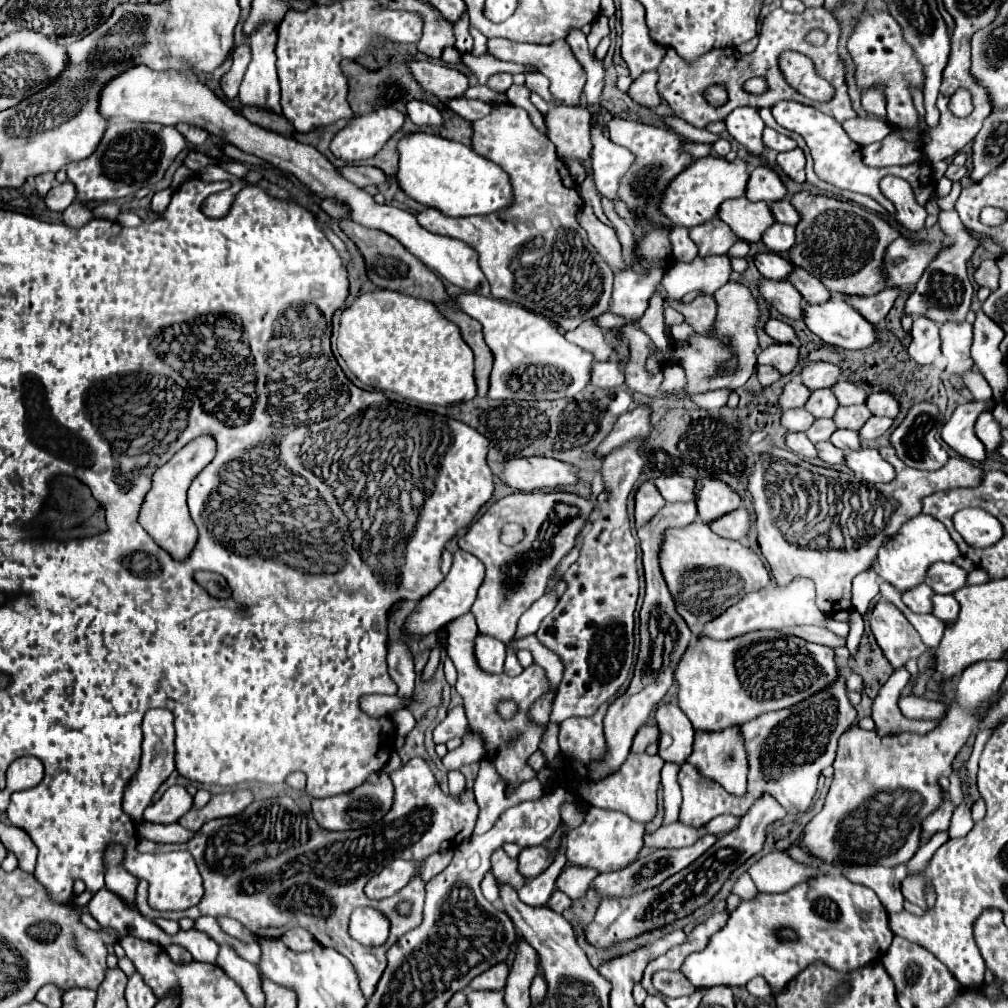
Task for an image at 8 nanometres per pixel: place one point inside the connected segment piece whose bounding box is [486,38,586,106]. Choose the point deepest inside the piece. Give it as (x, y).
(556, 61)

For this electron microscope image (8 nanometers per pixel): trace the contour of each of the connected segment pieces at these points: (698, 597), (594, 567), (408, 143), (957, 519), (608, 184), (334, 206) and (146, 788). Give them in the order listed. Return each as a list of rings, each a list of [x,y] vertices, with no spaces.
[[[702,520],[678,530],[666,530],[666,534],[662,534],[662,552],[658,558],[676,610],[694,634],[698,634],[706,622],[720,616],[728,606],[736,604],[746,592],[770,584],[768,570],[748,546],[714,534]]]
[[[642,440],[628,444],[604,460],[600,472],[604,490],[608,492],[606,508],[600,510],[592,522],[592,530],[584,536],[580,558],[562,576],[566,592],[536,632],[542,646],[554,650],[564,664],[564,676],[550,716],[554,722],[562,722],[570,716],[592,716],[602,702],[610,700],[620,690],[636,660],[634,610],[640,580],[636,572],[636,542],[626,514],[626,498],[642,472],[642,458],[638,456],[640,444]]]
[[[428,132],[404,134],[398,142],[396,180],[412,200],[442,210],[448,216],[476,216],[506,208],[512,202],[508,174],[460,142]]]
[[[964,508],[964,510],[956,512],[954,514],[954,528],[974,548],[992,546],[1004,534],[998,518],[994,518],[986,510],[978,510],[978,508]]]
[[[592,114],[590,122],[590,136],[592,136],[592,168],[594,168],[594,182],[602,196],[606,196],[610,202],[620,200],[618,198],[618,186],[622,180],[622,174],[634,164],[634,156],[630,150],[624,150],[624,146],[618,146],[610,142],[608,134],[604,132],[604,124],[598,122],[600,114]]]
[[[324,200],[320,206],[322,206],[322,210],[328,216],[338,218],[340,220],[340,228],[356,242],[356,246],[360,248],[362,256],[366,258],[368,278],[376,286],[388,288],[388,290],[398,290],[402,294],[408,294],[408,296],[414,296],[414,298],[422,298],[426,302],[432,302],[450,322],[454,322],[460,328],[462,338],[466,340],[466,344],[472,346],[472,352],[474,352],[474,378],[476,378],[476,386],[478,386],[478,396],[486,396],[486,392],[488,392],[488,378],[490,378],[490,370],[492,370],[492,352],[490,352],[490,348],[484,342],[480,322],[476,322],[474,318],[470,318],[468,314],[464,314],[464,312],[458,310],[458,304],[448,296],[448,292],[446,292],[446,288],[442,284],[442,278],[438,274],[434,274],[430,268],[426,268],[418,258],[414,258],[414,254],[410,254],[390,234],[386,234],[382,230],[372,230],[372,228],[358,226],[358,224],[350,222],[350,216],[346,214],[346,206],[342,206],[342,202]]]
[[[148,710],[142,722],[142,730],[144,730],[144,742],[142,742],[142,762],[140,768],[136,772],[136,776],[128,782],[126,790],[124,790],[124,802],[122,802],[122,810],[134,820],[142,820],[142,812],[144,808],[150,804],[154,792],[160,788],[160,784],[174,772],[174,718],[170,710]]]

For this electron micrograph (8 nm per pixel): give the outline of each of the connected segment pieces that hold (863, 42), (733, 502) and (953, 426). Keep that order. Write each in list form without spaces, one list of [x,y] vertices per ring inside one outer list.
[[[866,10],[860,16],[860,22],[854,28],[854,34],[848,40],[848,52],[858,64],[856,82],[864,90],[872,84],[884,84],[888,122],[894,128],[908,128],[908,132],[918,132],[918,112],[912,104],[908,84],[922,86],[922,66],[914,58],[912,48],[902,40],[902,28],[888,12],[870,12]]]
[[[698,478],[696,486],[696,506],[704,522],[712,522],[722,514],[732,512],[742,502],[740,496],[726,486],[726,482],[718,482],[718,478]]]
[[[968,402],[954,410],[952,418],[942,426],[940,438],[948,444],[950,450],[954,450],[960,458],[966,458],[970,462],[984,462],[986,450],[982,442],[974,436],[974,422],[978,414],[984,410],[982,402]]]

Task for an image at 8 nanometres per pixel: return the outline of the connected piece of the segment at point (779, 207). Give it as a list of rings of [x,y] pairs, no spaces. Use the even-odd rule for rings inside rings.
[[[778,200],[778,202],[774,202],[774,204],[770,206],[770,210],[772,210],[772,214],[774,214],[776,222],[796,226],[796,224],[798,224],[798,220],[800,220],[798,212],[794,210],[794,206],[792,206],[788,200]]]

